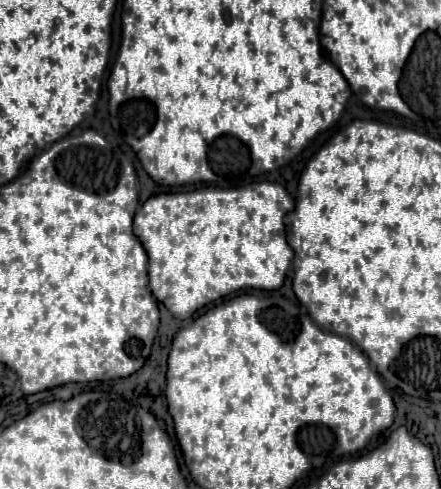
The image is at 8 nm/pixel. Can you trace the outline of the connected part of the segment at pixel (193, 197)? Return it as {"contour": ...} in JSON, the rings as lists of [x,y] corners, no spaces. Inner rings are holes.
{"contour":[[[256,181],[256,183],[248,183],[248,185],[244,185],[244,187],[238,187],[238,189],[220,189],[220,187],[202,187],[202,189],[196,189],[196,191],[190,191],[190,193],[162,193],[162,195],[154,195],[154,197],[150,197],[142,207],[140,207],[140,211],[136,213],[136,217],[134,217],[134,233],[136,233],[136,237],[140,239],[140,243],[144,245],[144,249],[146,249],[146,245],[148,245],[148,259],[150,259],[150,263],[148,263],[148,277],[150,277],[150,289],[152,289],[152,295],[176,317],[176,319],[188,319],[188,317],[192,317],[198,309],[202,309],[202,307],[206,307],[206,305],[210,305],[210,303],[214,303],[216,299],[222,299],[222,297],[226,297],[226,295],[230,295],[230,293],[236,293],[236,291],[240,291],[240,289],[264,289],[264,291],[276,291],[276,289],[280,289],[282,287],[282,283],[284,283],[284,279],[286,279],[286,273],[288,273],[288,269],[290,269],[290,263],[292,263],[292,257],[294,257],[294,253],[292,253],[292,247],[288,245],[288,241],[286,241],[286,231],[284,231],[284,215],[288,213],[288,211],[292,211],[292,205],[294,205],[294,199],[288,195],[288,191],[282,187],[282,185],[276,185],[276,183],[268,183],[268,181]]]}

